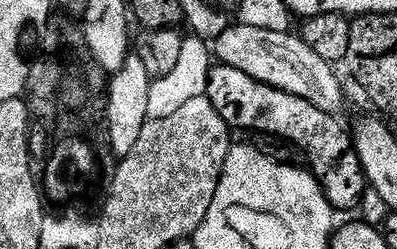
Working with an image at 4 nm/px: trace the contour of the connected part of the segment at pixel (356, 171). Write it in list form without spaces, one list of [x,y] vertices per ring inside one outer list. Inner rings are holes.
[[[216,63],[212,67],[207,79],[207,98],[213,104],[213,109],[224,119],[231,130],[237,128],[252,128],[255,132],[268,132],[271,136],[280,136],[283,140],[288,140],[291,144],[296,144],[301,151],[307,155],[310,171],[323,188],[327,195],[327,200],[335,209],[336,213],[343,214],[350,208],[355,208],[359,204],[359,199],[363,196],[363,191],[368,191],[369,185],[367,177],[363,174],[363,167],[359,161],[359,155],[354,150],[352,137],[338,123],[336,117],[325,114],[317,110],[309,102],[297,98],[288,92],[282,92],[276,88],[270,88],[267,84],[257,82],[249,78],[249,74],[241,74],[241,70],[233,70],[229,66]]]

